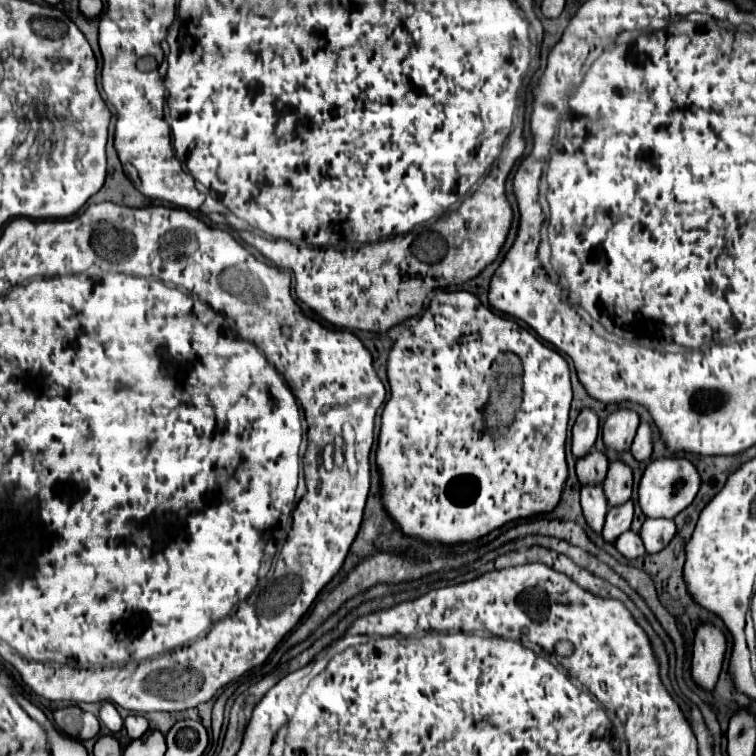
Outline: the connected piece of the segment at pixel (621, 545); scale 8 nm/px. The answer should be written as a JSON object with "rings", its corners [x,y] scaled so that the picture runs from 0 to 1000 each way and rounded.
{"rings":[[[836,701],[825,704],[817,714],[815,714],[815,725],[817,730],[831,738],[831,741],[839,741],[839,738],[847,738],[854,733],[852,728],[852,720],[849,720],[849,712],[844,706],[839,706]]]}

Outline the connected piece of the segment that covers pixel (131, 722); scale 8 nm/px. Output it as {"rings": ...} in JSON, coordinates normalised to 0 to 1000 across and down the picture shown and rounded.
{"rings":[[[175,944],[175,947],[169,947],[169,950],[164,952],[164,960],[167,960],[172,976],[185,976],[185,974],[196,966],[196,952],[193,952],[190,947]]]}

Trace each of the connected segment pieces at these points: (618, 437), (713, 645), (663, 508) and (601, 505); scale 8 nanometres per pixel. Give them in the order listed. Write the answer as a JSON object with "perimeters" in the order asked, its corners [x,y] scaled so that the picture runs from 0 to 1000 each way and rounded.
{"perimeters":[[[[817,542],[817,545],[807,548],[796,563],[799,590],[810,593],[815,598],[833,595],[844,561],[847,561],[847,556],[839,542]]],[[[942,825],[923,831],[918,844],[918,868],[915,868],[915,899],[929,910],[942,915],[950,892],[955,886],[960,847],[955,833]]],[[[870,606],[857,614],[844,646],[844,667],[854,685],[892,685],[907,669],[915,667],[926,646],[926,630],[921,619],[905,606]]],[[[794,640],[770,646],[770,675],[772,675],[772,685],[775,685],[778,696],[788,706],[794,706],[796,696],[799,696],[802,677],[804,677],[804,664],[799,659],[799,648]]]]}

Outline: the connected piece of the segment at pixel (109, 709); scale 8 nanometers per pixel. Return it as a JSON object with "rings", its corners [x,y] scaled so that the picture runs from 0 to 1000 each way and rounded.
{"rings":[[[148,929],[135,931],[130,950],[140,963],[146,963],[146,968],[156,968],[161,963],[161,950],[159,950],[159,944]]]}

